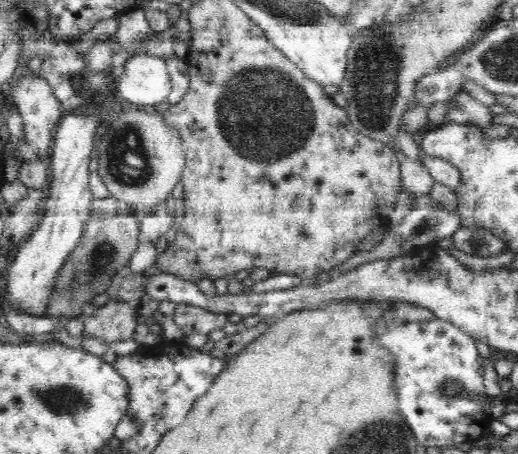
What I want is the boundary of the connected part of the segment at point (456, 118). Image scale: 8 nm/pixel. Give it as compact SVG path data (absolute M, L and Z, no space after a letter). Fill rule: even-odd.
M467 92L456 93L450 102L444 123L474 124L481 128L490 126L493 117L490 108L472 98Z

